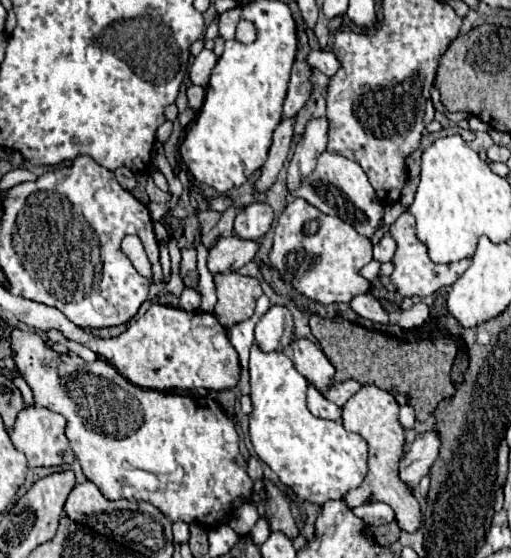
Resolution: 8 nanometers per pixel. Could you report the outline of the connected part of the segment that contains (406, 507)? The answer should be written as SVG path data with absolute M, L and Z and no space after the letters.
M363 385L361 391L357 391L343 407L343 427L347 431L359 433L367 445L369 445L369 471L365 475L365 481L361 487L353 489L351 493L345 493L341 501L347 507L359 507L367 503L367 499L373 495L375 501L385 501L395 511L395 521L401 527L401 531L415 533L421 527L423 511L413 495L413 489L401 481L399 477L399 461L403 459L403 447L405 447L405 429L399 423L399 405L395 397L389 391L383 391L375 385Z

